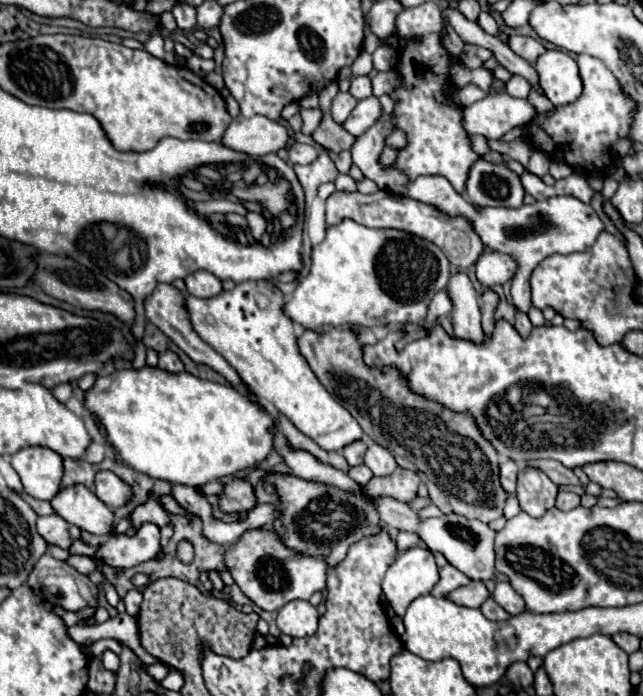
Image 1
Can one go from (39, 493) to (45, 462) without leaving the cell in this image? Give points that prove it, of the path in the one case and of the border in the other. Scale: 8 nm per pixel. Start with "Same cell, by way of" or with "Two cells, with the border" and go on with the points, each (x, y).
Same cell, by way of (37, 472)

